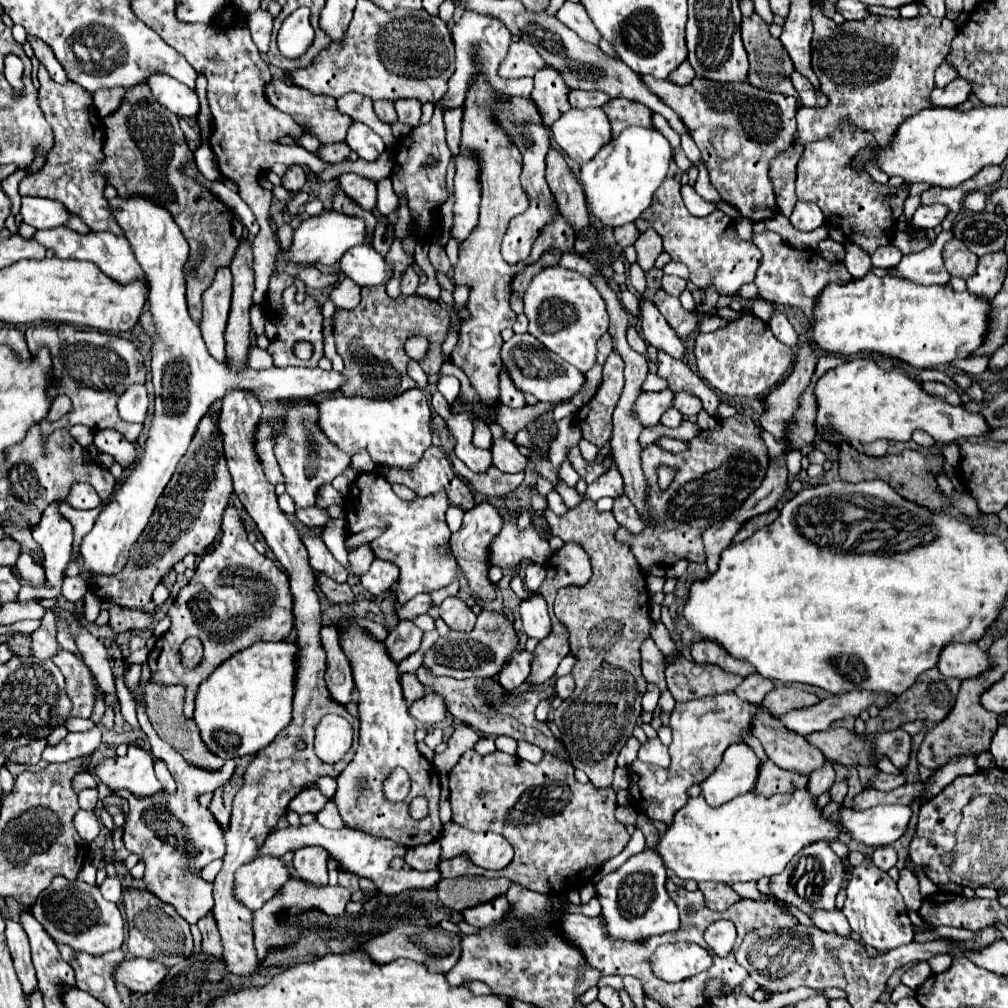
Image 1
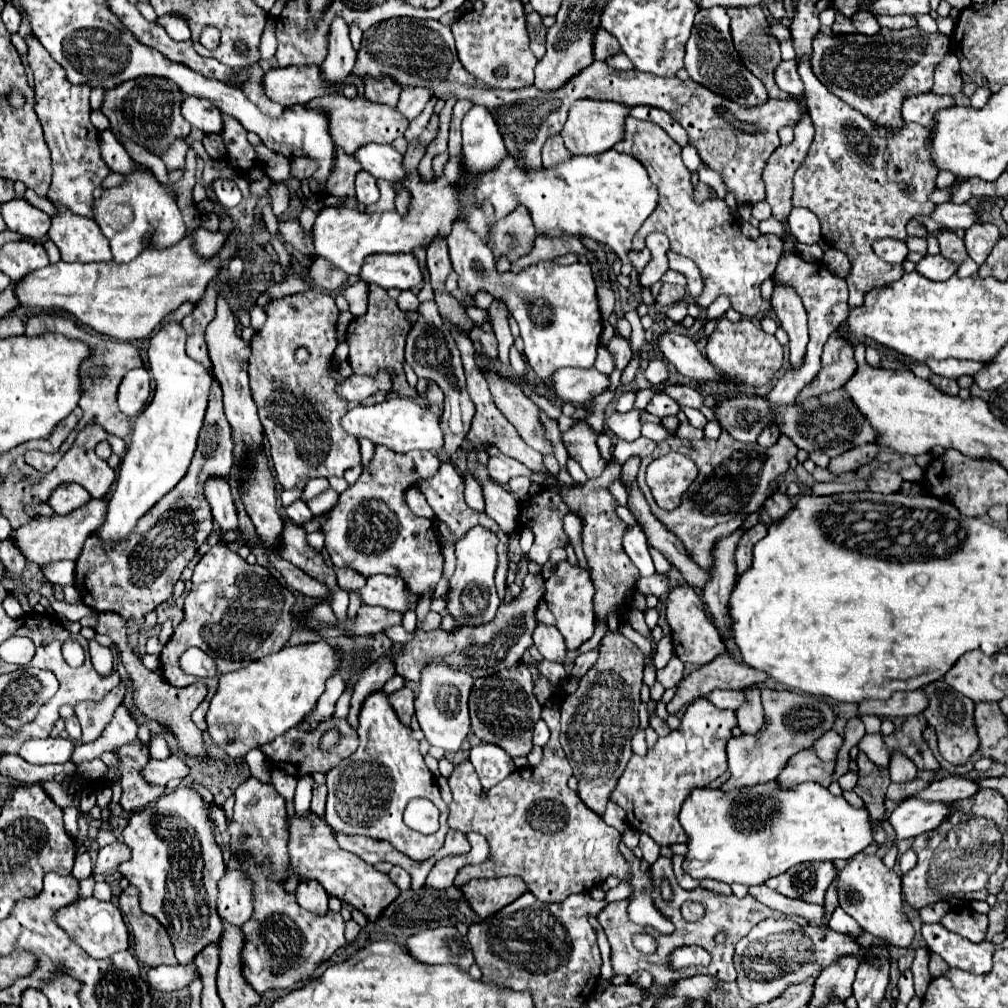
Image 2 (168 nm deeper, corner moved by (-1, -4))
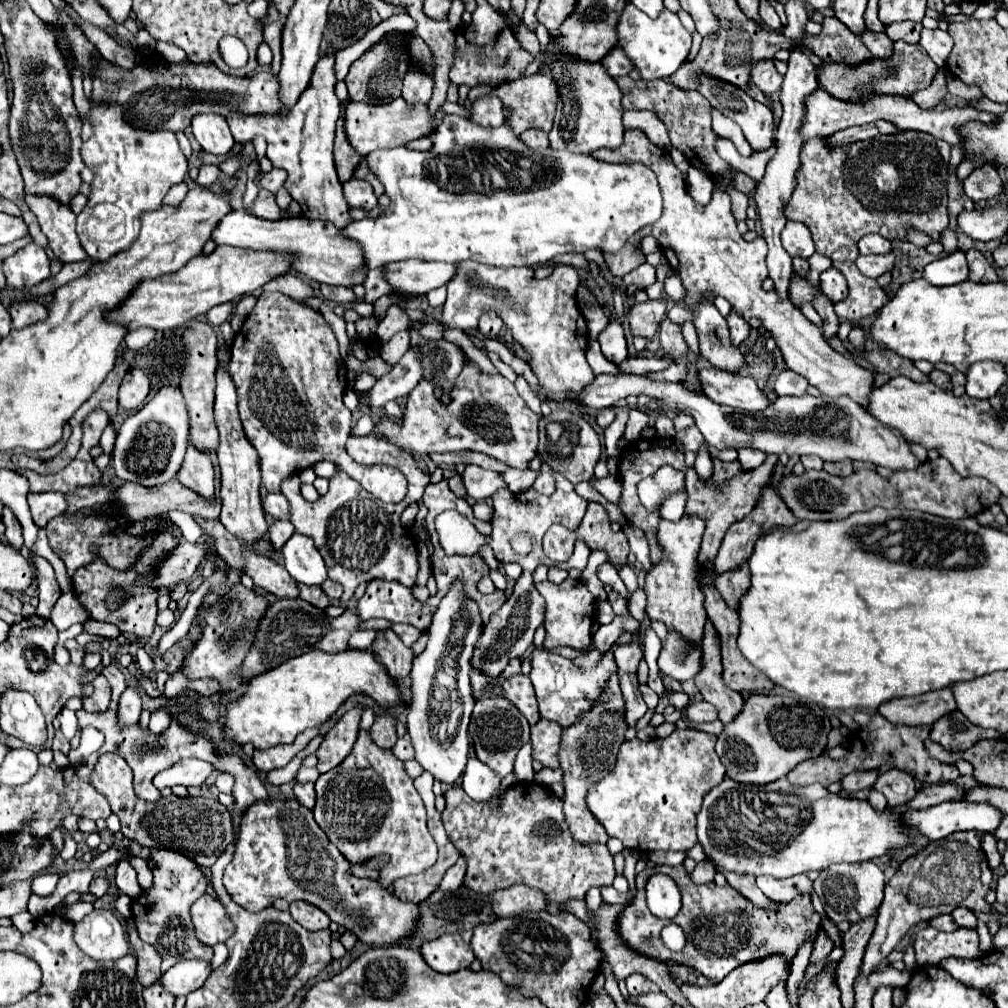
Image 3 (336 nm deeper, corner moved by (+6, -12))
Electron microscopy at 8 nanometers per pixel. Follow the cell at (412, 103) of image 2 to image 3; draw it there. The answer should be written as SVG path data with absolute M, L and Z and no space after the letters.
M409 71L403 79L401 97L409 105L427 105L431 99L431 89L433 89L433 77L427 77L427 73Z

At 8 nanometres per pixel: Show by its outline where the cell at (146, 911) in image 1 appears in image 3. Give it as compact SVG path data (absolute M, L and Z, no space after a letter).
M131 917L127 919L125 925L127 925L129 943L135 949L135 957L137 957L137 979L141 981L143 987L149 987L161 977L161 957L151 945L141 941Z

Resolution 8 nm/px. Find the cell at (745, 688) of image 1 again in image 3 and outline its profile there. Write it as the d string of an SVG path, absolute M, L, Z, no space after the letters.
M697 701L697 703L691 703L687 709L685 709L685 715L695 721L695 723L703 723L703 721L715 721L717 719L717 709L715 705L707 703L707 701Z

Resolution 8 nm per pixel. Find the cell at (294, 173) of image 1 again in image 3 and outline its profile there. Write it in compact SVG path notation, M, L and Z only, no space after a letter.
M261 189L259 197L257 197L255 205L253 205L253 213L257 217L263 217L263 219L279 219L281 217L281 209L275 203L275 195L271 195L269 191Z

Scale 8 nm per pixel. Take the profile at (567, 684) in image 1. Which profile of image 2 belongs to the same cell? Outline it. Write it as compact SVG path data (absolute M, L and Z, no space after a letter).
M600 645L594 647L594 649L588 651L588 653L578 655L578 657L576 657L576 663L574 663L574 669L572 669L572 673L570 673L570 677L582 677L590 667L594 667L594 663L596 663L596 659L598 659L598 649L600 649Z

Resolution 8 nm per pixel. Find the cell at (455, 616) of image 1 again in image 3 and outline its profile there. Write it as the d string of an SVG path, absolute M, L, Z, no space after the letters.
M393 625L393 631L399 635L399 639L405 643L405 645L413 645L417 639L419 639L419 635L421 635L421 631L417 629L417 627L413 627L413 625Z

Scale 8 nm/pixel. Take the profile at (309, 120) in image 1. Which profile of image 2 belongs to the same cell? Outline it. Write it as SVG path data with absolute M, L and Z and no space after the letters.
M334 93L334 95L318 97L310 101L308 105L316 109L324 109L330 115L330 135L336 147L346 149L346 153L350 155L354 155L362 145L368 145L368 143L392 143L396 137L402 137L404 131L408 129L406 117L402 117L402 113L398 113L396 107L372 103L370 99L362 95L348 99L342 93Z

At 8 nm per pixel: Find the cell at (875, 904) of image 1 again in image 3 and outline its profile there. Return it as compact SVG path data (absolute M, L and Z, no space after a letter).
M863 861L863 863L837 863L831 865L829 869L823 869L819 879L813 883L815 893L819 895L825 913L833 923L847 921L851 925L875 915L883 901L883 887L885 887L885 877L883 871L877 867L873 861Z

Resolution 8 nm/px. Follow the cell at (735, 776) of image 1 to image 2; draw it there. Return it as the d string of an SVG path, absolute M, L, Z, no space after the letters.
M762 689L762 707L764 707L764 727L762 733L740 737L730 737L728 741L728 763L730 763L730 779L722 785L722 789L736 789L748 787L758 783L768 783L778 777L778 773L788 765L790 757L798 751L810 749L816 739L820 739L826 731L834 725L834 711L832 707L814 697L794 691L776 691L776 689Z

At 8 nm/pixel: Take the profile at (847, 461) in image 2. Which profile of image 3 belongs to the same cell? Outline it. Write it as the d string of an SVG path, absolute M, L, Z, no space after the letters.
M845 459L841 463L825 463L823 469L831 475L839 475L839 477L847 477L853 473L853 461L851 459Z

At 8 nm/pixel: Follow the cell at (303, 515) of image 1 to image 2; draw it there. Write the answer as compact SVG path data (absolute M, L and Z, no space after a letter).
M294 501L288 509L286 509L286 513L288 513L288 517L296 523L296 525L302 525L302 523L306 523L306 521L310 521L312 519L312 511L308 509L308 505L304 503L304 501Z

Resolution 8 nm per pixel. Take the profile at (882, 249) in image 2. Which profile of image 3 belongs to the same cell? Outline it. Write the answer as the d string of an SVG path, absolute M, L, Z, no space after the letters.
M867 235L859 241L861 255L887 255L891 253L891 243L879 235Z

